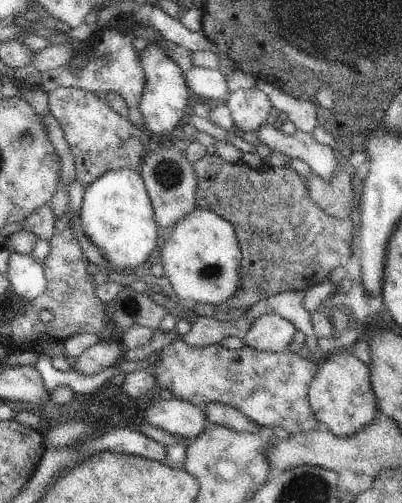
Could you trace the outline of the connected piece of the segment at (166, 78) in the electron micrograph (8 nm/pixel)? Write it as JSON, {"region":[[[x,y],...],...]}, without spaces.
{"region":[[[160,42],[148,43],[144,50],[137,52],[139,63],[144,73],[144,88],[139,100],[139,109],[143,116],[146,130],[160,135],[169,136],[169,132],[185,121],[192,97],[186,86],[183,72],[174,62],[174,59],[161,47]]]}

